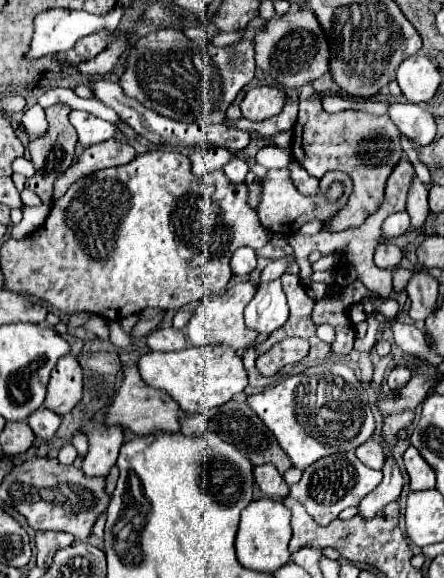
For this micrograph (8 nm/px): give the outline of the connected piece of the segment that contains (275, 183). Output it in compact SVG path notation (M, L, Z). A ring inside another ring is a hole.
M270 169L270 171L266 173L266 177L262 179L260 185L262 185L262 193L260 193L258 217L260 217L262 225L264 225L268 231L280 233L280 235L284 236L289 236L291 233L293 234L299 231L304 223L308 223L308 221L312 221L312 219L318 219L318 221L322 221L322 223L328 223L328 221L348 203L348 197L350 197L350 193L352 193L352 179L350 179L346 173L342 173L342 171L328 171L328 173L320 179L320 191L322 191L320 197L302 195L302 193L296 189L296 185L294 185L294 181L292 181L292 177L290 177L290 169ZM332 181L342 181L342 183L346 185L346 195L342 195L336 203L328 203L328 201L324 199L324 193L326 193L326 189L328 189L328 185L330 185Z

